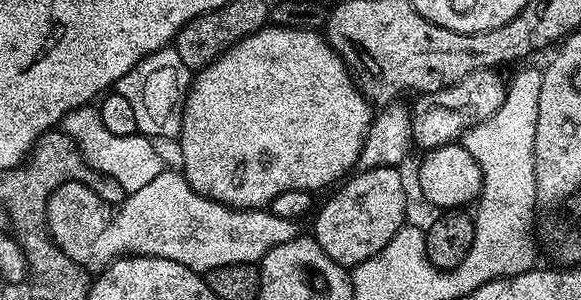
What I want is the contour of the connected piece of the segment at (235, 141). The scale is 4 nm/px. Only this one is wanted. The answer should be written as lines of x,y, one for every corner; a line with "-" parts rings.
266,26
235,42
223,55
211,61
207,67
200,69
192,77
181,115
179,137
181,165
179,168
185,181
201,196
225,204
229,208
261,210
287,190
303,190
317,194
320,193
320,188
325,188
328,184
336,185
344,181
354,171
355,165
361,159
365,135
369,132
369,123
373,120
374,115
374,109
365,93
361,91
352,71
345,67
345,61
342,60
341,55
329,45
328,39
320,31
296,26

